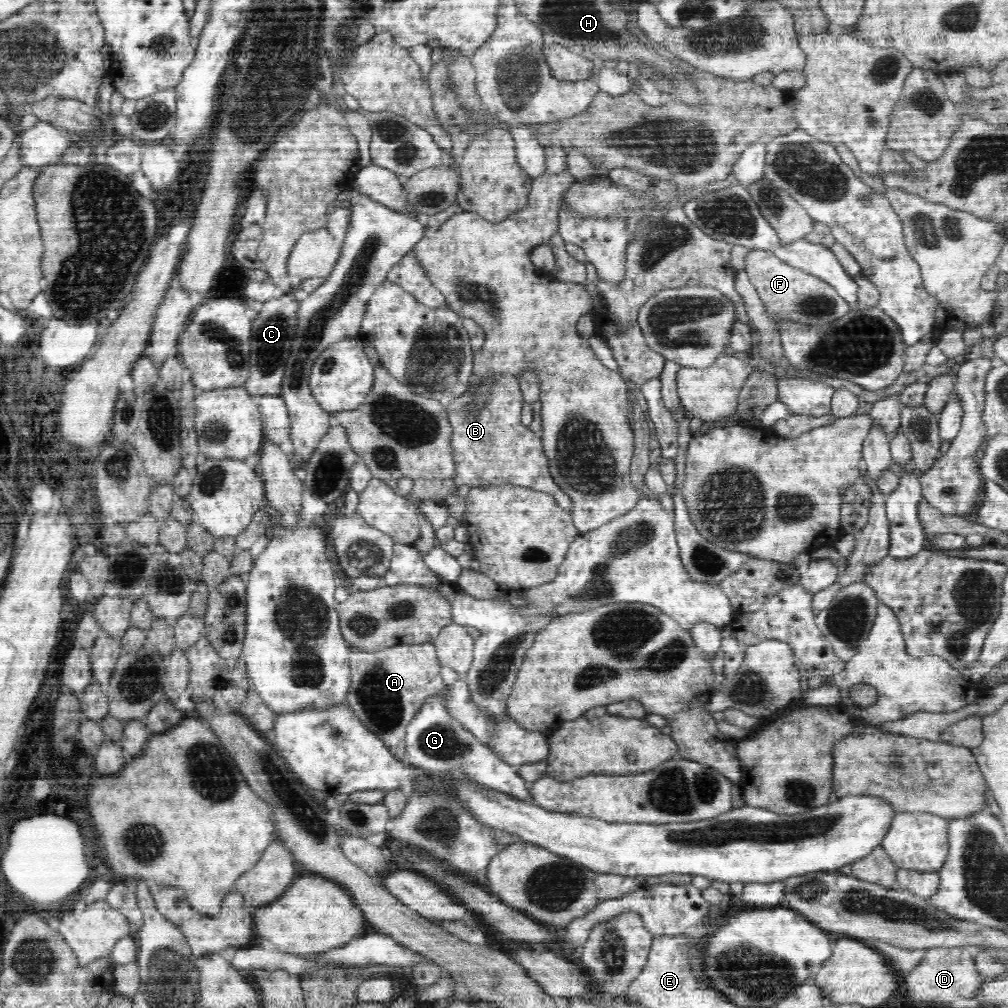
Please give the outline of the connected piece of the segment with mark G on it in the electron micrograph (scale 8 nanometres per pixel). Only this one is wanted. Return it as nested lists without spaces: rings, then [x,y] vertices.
[[[446,686],[438,695],[428,698],[408,723],[405,738],[406,765],[418,767],[420,771],[428,774],[454,772],[459,776],[467,776],[467,780],[487,789],[502,792],[524,802],[534,802],[531,797],[531,784],[517,773],[517,768],[498,758],[492,749],[481,744],[475,734],[448,714],[448,707],[444,707],[445,693]]]

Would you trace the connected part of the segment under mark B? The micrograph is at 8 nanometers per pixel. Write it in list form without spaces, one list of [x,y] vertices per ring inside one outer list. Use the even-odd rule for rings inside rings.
[[[490,373],[486,376],[473,375],[466,394],[452,400],[452,406],[446,406],[450,412],[450,424],[452,427],[452,454],[456,461],[456,473],[453,476],[453,484],[470,485],[470,487],[516,485],[518,487],[531,488],[537,492],[551,495],[558,506],[563,510],[572,512],[572,498],[558,485],[548,470],[547,456],[544,456],[543,441],[536,438],[534,432],[526,430],[520,424],[522,414],[523,396],[519,387],[519,379],[511,373]],[[488,386],[488,394],[484,396],[481,405],[475,404],[475,392],[480,387]]]

